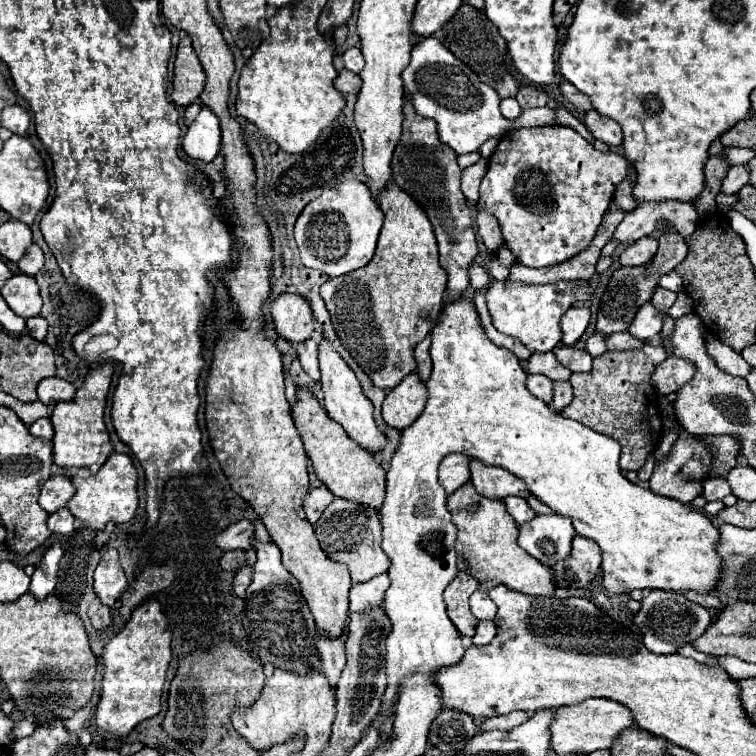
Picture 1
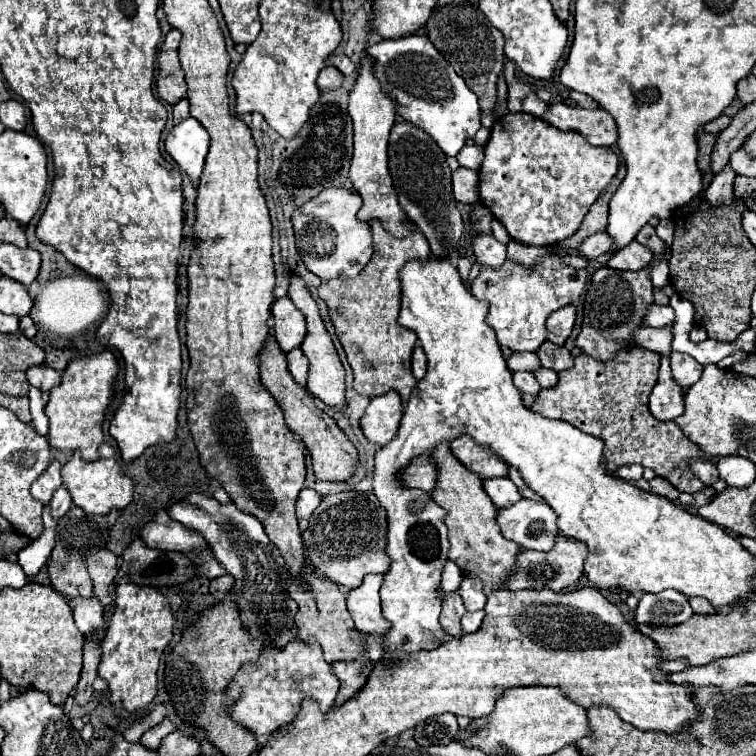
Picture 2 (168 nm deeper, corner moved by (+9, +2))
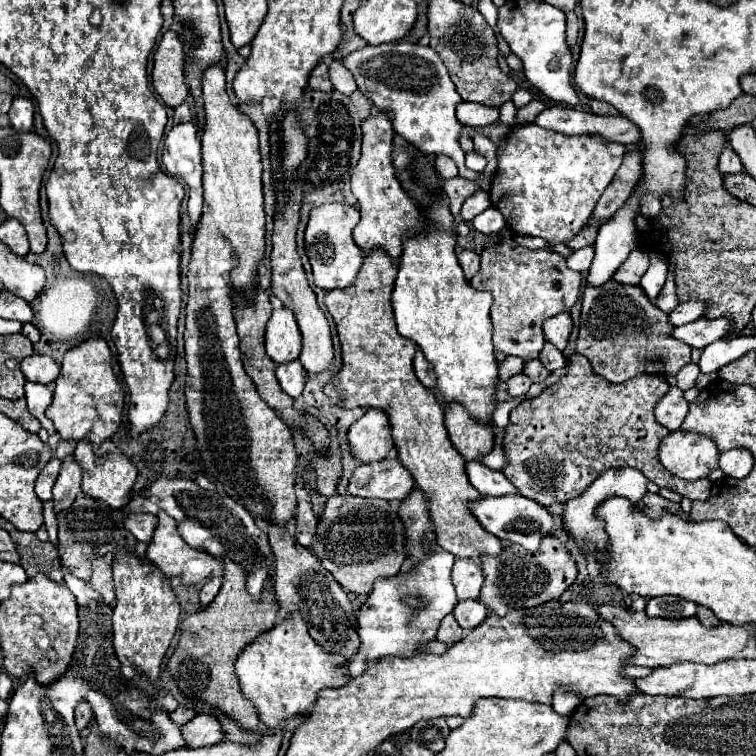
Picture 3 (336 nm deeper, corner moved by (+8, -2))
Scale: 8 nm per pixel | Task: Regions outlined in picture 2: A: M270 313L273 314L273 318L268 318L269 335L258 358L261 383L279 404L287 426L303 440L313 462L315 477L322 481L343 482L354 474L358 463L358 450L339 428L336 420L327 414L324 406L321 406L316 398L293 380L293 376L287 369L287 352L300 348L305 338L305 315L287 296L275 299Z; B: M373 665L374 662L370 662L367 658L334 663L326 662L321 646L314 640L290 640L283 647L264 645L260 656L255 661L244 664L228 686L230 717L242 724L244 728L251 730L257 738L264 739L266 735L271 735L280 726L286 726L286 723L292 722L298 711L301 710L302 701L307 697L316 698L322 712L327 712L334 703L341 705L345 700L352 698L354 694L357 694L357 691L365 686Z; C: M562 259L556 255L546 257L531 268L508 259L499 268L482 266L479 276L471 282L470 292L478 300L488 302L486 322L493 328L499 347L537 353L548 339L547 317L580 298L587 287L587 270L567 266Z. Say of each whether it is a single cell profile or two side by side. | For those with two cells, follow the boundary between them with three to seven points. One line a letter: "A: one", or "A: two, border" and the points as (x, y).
A: two, border (273, 318), (272, 332), (278, 347), (285, 355)
B: two, border (332, 663), (332, 670), (339, 682), (334, 699), (335, 702)
C: one

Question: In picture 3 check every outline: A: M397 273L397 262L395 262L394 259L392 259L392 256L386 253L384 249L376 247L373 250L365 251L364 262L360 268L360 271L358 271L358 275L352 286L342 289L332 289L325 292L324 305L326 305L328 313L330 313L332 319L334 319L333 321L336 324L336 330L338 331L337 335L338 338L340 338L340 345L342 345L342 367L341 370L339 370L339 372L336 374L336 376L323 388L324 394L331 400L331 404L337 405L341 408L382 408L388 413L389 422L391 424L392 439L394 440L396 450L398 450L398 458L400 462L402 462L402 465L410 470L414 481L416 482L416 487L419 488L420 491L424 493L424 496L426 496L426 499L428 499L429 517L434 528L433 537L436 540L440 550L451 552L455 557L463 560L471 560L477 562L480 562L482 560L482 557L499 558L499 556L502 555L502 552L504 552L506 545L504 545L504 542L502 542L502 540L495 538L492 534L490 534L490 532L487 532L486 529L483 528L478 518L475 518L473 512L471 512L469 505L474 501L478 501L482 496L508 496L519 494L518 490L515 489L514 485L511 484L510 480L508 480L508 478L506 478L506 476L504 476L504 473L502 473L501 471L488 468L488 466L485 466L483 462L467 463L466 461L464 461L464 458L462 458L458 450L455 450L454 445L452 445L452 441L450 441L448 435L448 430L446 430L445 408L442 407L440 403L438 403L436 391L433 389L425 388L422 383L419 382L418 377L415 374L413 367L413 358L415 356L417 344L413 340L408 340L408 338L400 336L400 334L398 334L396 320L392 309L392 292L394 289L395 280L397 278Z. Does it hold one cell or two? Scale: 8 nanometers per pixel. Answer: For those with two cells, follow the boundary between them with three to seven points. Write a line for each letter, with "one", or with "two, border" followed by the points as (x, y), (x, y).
A: two, border (467, 463), (467, 480), (482, 495)

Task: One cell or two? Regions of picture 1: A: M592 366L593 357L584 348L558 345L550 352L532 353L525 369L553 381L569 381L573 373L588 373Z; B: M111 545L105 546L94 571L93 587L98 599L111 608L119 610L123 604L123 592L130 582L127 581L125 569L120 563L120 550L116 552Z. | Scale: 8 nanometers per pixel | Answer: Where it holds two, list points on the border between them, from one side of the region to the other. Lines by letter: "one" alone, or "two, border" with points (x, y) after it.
A: two, border (553, 350), (554, 356), (573, 372)
B: one

